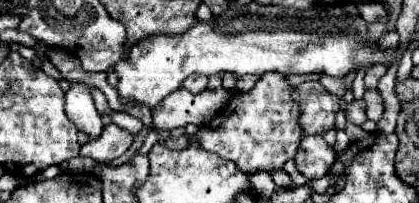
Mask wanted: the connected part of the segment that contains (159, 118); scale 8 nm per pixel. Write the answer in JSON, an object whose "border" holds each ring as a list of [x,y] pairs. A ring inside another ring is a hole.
{"border":[[[222,87],[214,91],[206,89],[200,95],[192,95],[186,89],[174,91],[172,95],[168,95],[168,99],[152,109],[152,129],[162,133],[184,127],[188,123],[208,125],[230,97],[232,91],[224,91]]]}

